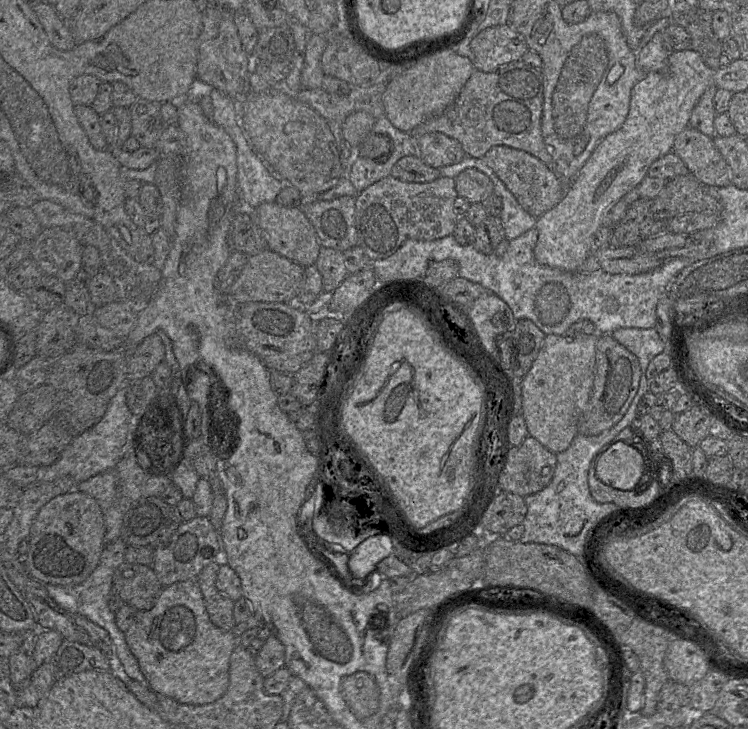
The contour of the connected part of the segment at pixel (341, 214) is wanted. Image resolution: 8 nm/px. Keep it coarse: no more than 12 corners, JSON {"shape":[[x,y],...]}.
{"shape":[[455,179],[302,196],[321,246],[371,262],[453,235]]}

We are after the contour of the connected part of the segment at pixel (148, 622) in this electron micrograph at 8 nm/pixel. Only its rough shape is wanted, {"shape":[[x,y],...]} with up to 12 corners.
{"shape":[[196,579],[163,587],[125,639],[150,689],[191,705],[229,686],[233,633]]}

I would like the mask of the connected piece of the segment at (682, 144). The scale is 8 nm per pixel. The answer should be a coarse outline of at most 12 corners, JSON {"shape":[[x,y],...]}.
{"shape":[[691,126],[672,152],[703,185],[731,184],[713,138]]}

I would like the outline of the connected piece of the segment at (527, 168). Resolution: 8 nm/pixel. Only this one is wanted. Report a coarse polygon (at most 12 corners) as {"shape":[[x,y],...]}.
{"shape":[[505,145],[483,161],[535,218],[566,192],[537,157]]}

